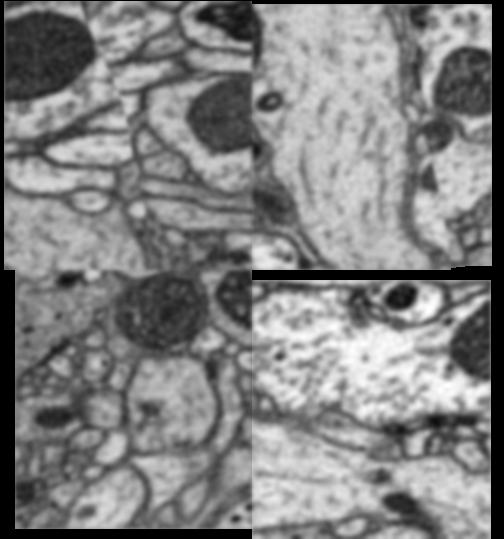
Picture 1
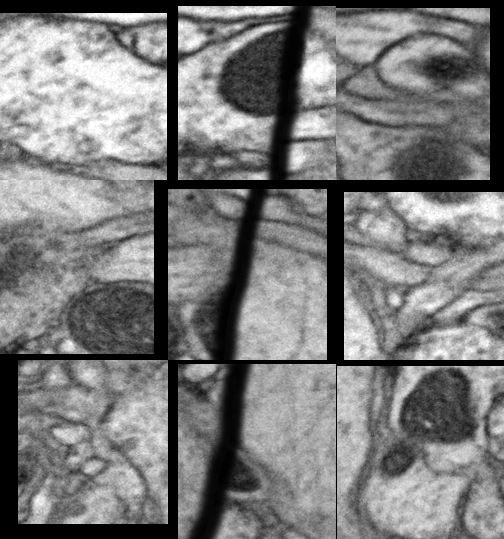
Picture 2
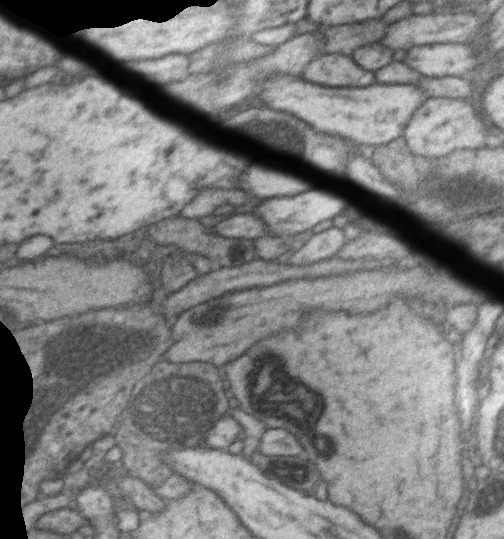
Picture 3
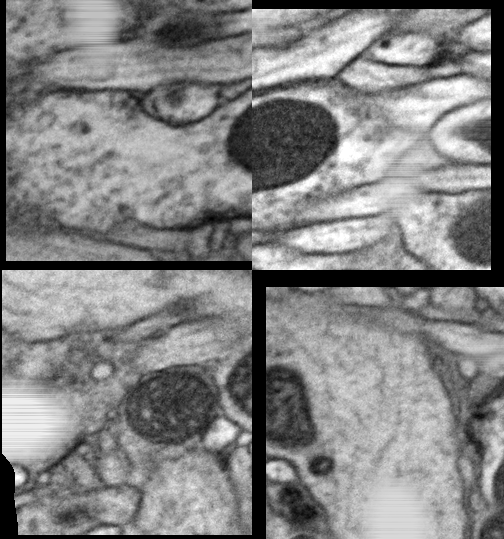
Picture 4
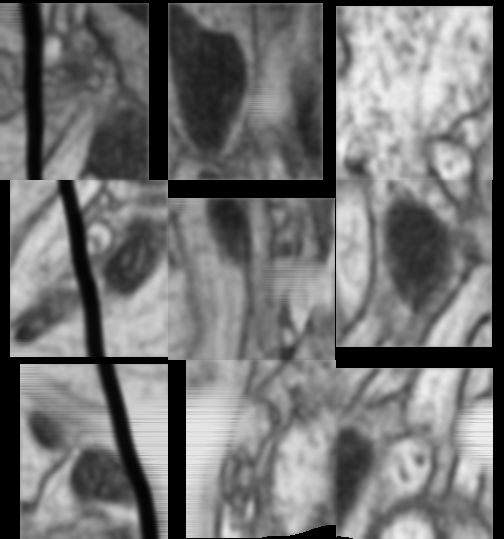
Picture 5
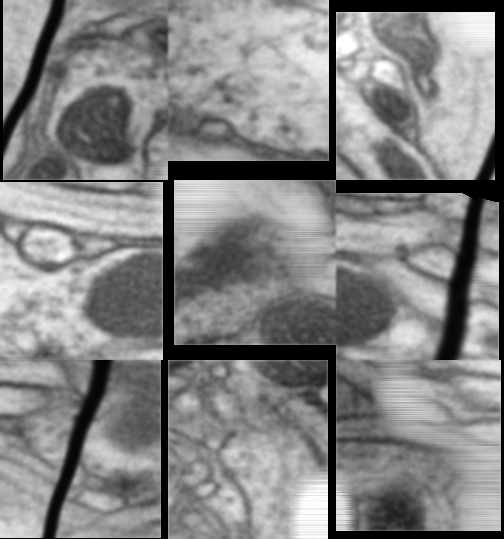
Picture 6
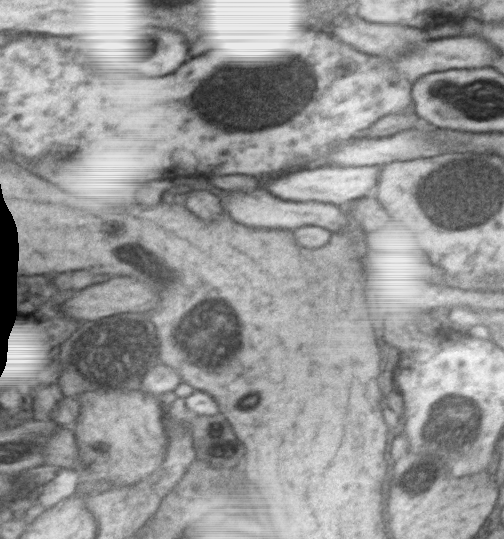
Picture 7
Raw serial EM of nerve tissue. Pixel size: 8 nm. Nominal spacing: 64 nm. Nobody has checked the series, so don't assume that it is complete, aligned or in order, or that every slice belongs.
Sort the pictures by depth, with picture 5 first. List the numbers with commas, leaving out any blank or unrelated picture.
5, 3, 6, 2, 4, 1, 7

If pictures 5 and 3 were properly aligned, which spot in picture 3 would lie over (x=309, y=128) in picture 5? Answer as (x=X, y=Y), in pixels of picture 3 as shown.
(x=122, y=248)

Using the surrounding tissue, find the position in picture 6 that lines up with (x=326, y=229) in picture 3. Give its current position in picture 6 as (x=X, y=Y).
(x=496, y=418)

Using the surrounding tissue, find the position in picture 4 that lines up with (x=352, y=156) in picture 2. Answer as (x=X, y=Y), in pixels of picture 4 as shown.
(x=416, y=227)

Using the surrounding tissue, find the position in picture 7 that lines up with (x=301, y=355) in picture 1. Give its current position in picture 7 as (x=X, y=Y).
(x=39, y=103)

